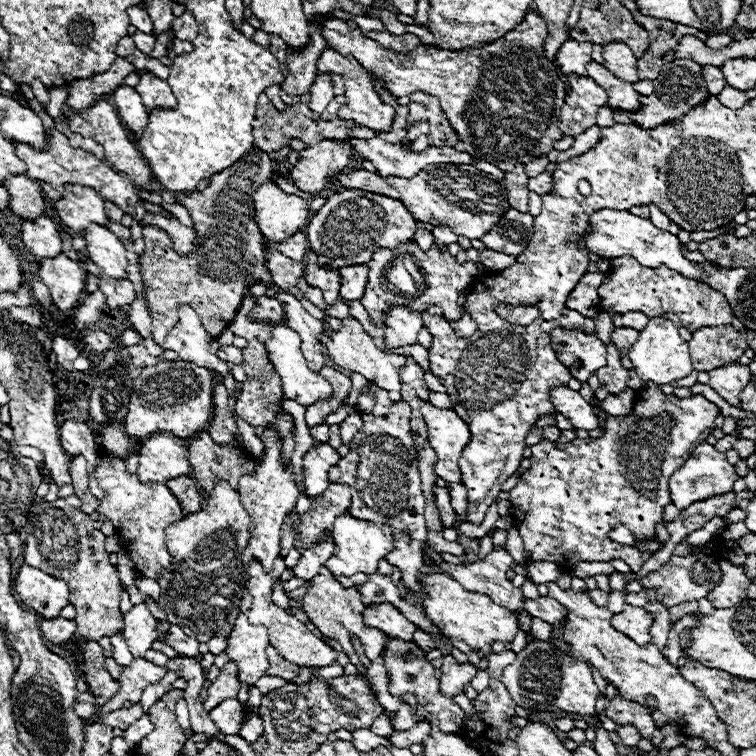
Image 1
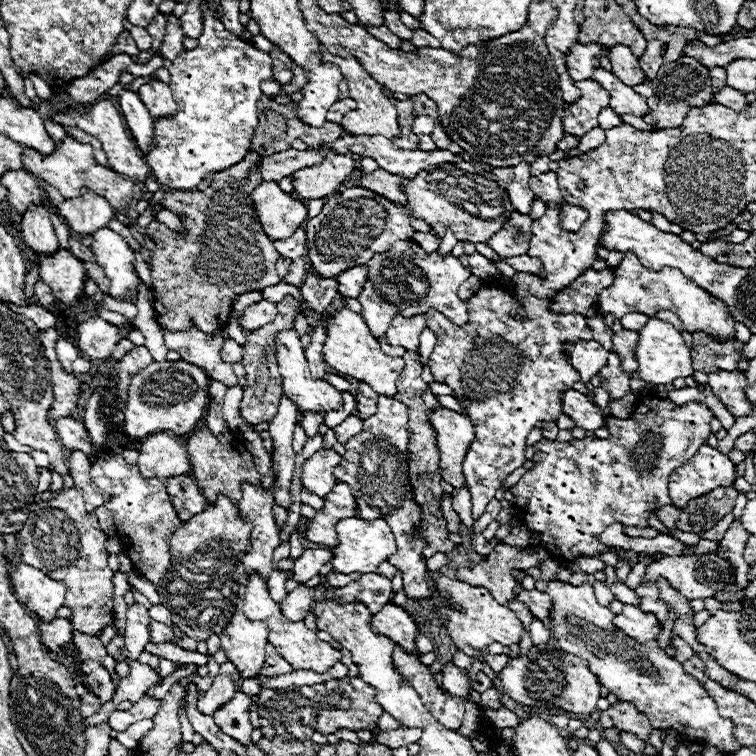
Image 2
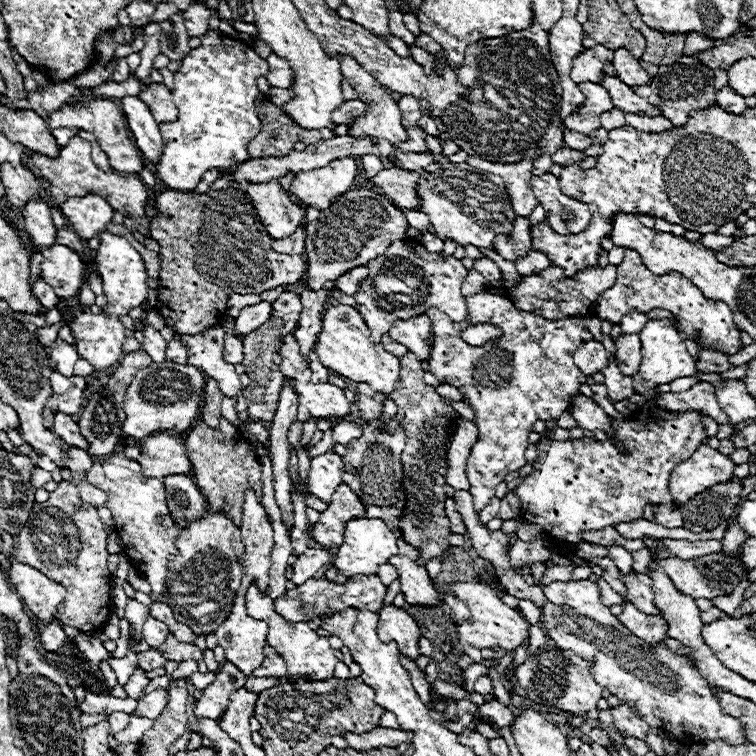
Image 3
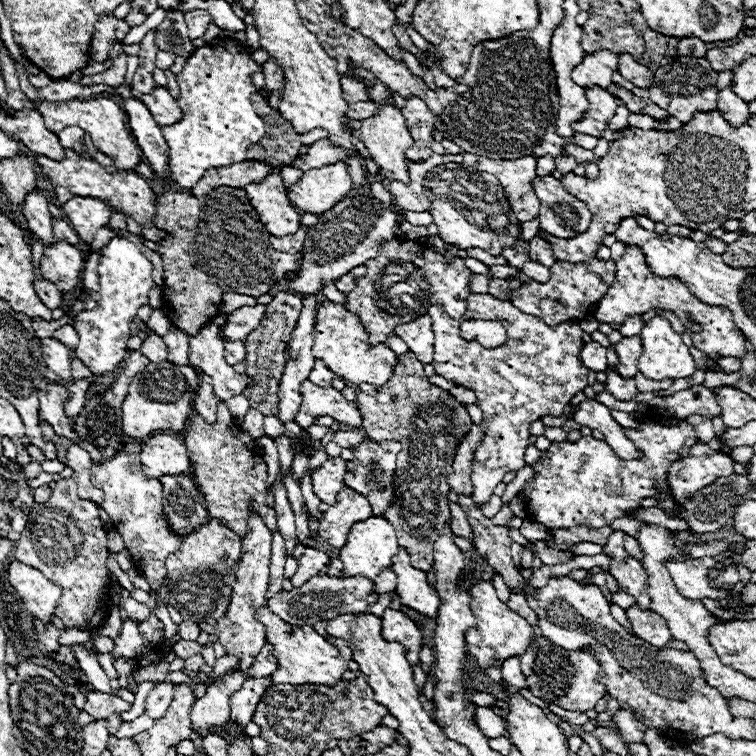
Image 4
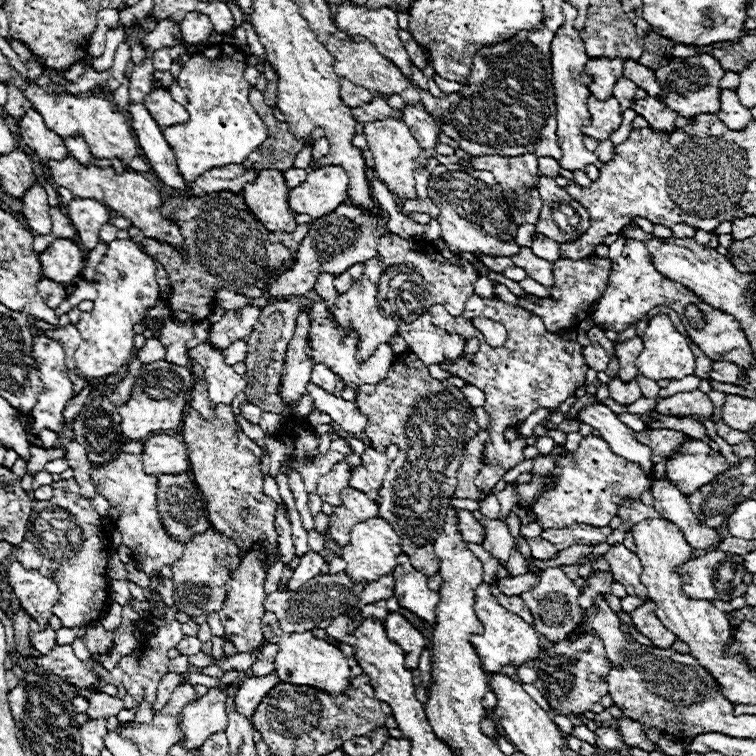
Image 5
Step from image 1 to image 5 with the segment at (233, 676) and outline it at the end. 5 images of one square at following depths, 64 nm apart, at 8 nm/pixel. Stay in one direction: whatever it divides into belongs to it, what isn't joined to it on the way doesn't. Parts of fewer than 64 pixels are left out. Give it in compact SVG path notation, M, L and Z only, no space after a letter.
M210 690L200 700L186 704L180 716L180 728L184 734L180 744L186 750L196 750L210 734L226 730L228 718L224 708L226 708L226 690Z

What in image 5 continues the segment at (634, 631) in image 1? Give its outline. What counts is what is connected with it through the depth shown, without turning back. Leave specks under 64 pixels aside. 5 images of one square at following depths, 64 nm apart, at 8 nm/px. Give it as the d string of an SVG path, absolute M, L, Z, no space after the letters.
M646 602L646 604L642 604L640 608L636 608L636 610L632 610L630 612L630 616L632 616L632 622L634 622L634 626L646 636L646 638L650 638L658 648L670 648L676 640L678 640L678 636L674 634L674 632L670 632L660 620L658 620L658 616L656 616L656 612L654 612L654 602Z

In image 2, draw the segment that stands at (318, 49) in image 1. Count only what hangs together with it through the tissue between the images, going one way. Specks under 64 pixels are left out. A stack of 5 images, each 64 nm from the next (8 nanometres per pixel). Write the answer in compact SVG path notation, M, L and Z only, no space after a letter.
M292 64L292 70L294 70L294 80L288 86L282 86L282 90L286 90L286 92L298 92L306 84L306 74L294 64Z

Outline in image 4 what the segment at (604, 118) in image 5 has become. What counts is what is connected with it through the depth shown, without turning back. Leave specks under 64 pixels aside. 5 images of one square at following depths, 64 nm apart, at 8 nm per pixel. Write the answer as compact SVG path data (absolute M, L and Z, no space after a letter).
M598 86L586 88L586 98L588 98L588 114L582 122L574 122L574 130L580 134L600 138L602 132L608 128L610 118L616 114L618 100L610 92L598 90Z

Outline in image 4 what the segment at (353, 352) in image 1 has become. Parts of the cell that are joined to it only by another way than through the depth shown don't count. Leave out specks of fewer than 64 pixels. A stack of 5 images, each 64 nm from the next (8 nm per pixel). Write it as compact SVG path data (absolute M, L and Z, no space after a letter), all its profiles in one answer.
M328 300L316 308L314 342L316 342L316 358L326 362L326 366L334 370L334 374L342 376L346 382L352 384L366 382L372 386L384 386L398 362L396 354L386 344L368 348L368 334L364 332L356 314L350 314L344 306L332 304Z

